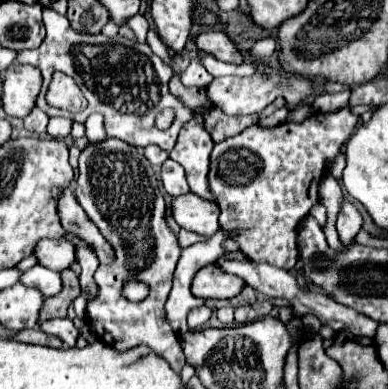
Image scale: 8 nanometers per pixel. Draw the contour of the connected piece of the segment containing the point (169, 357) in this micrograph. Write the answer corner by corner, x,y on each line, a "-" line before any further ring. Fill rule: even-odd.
107,138
105,142
89,144
79,158
75,196
87,216
115,248
113,264
99,265
95,271
99,294
87,304
87,320
95,326
97,338
119,352
145,344
165,358
175,372
181,372
185,366
185,354
163,308
171,292
171,280
181,248
177,236
165,222
165,200
151,164
137,148
121,140
-
129,280
145,282
149,286
145,300
129,302
121,294

